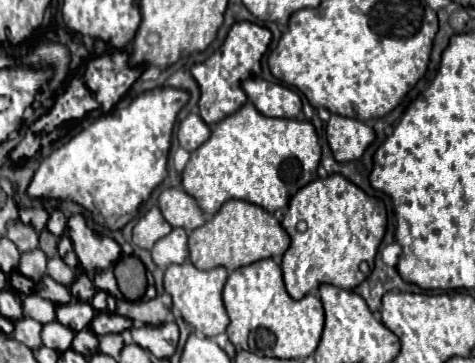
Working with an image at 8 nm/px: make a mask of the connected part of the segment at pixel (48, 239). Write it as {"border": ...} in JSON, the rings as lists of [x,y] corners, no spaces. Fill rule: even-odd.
{"border":[[[46,228],[40,232],[40,248],[48,258],[58,254],[58,238],[54,234],[50,234]]]}

